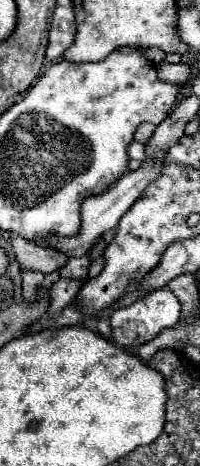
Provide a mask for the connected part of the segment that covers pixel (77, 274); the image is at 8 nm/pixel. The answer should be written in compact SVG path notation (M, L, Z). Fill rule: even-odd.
M89 255L79 259L67 259L67 263L59 269L59 275L67 279L87 279L87 269L89 269Z

